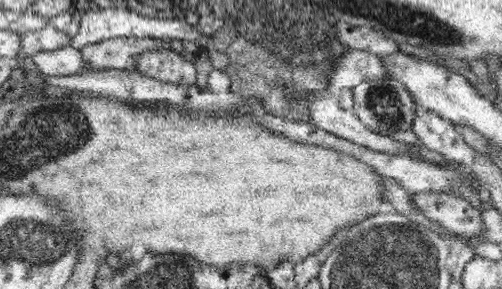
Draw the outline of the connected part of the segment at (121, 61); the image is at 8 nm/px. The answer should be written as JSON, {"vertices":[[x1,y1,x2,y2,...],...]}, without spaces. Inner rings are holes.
{"vertices":[[110,38,81,48,92,69,132,70,135,56,144,49,170,48,170,42,155,38]]}

